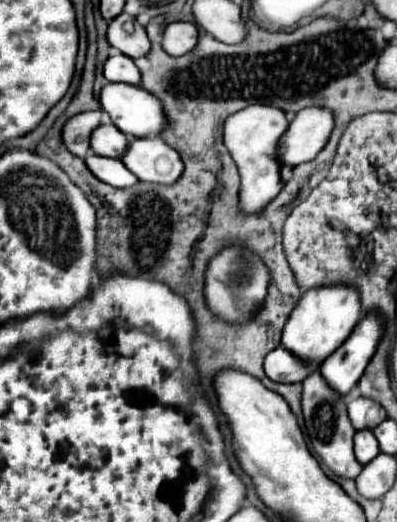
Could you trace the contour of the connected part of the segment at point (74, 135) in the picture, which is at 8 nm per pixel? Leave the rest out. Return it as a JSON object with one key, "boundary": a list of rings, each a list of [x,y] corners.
{"boundary":[[[90,110],[90,112],[80,112],[72,116],[64,128],[62,128],[62,140],[66,148],[80,158],[86,158],[90,154],[90,134],[92,130],[100,126],[100,112]]]}

